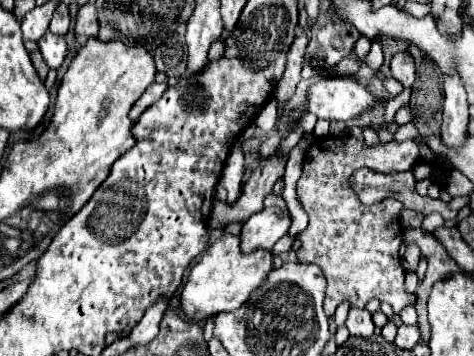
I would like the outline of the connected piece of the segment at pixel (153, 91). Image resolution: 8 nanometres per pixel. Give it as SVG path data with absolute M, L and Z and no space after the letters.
M151 84L151 86L143 92L143 96L133 104L133 108L131 108L131 112L129 112L129 118L135 122L151 104L155 104L155 102L163 96L165 90L167 90L167 84Z

